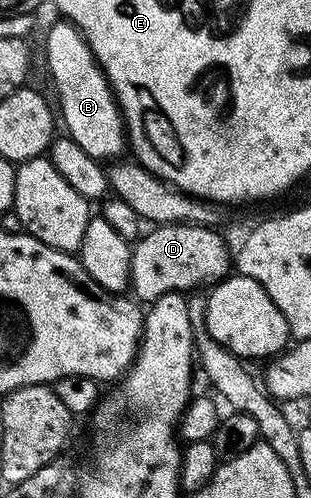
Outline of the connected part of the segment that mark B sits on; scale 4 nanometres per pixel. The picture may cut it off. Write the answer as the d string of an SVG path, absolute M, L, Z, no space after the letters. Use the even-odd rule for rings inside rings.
M58 19L46 33L46 69L58 96L56 109L60 121L66 124L65 132L88 155L99 159L118 159L127 152L128 138L122 110L114 97L106 73L92 55L84 35L71 21ZM62 112L62 113L61 113ZM123 152L123 153L122 153Z

